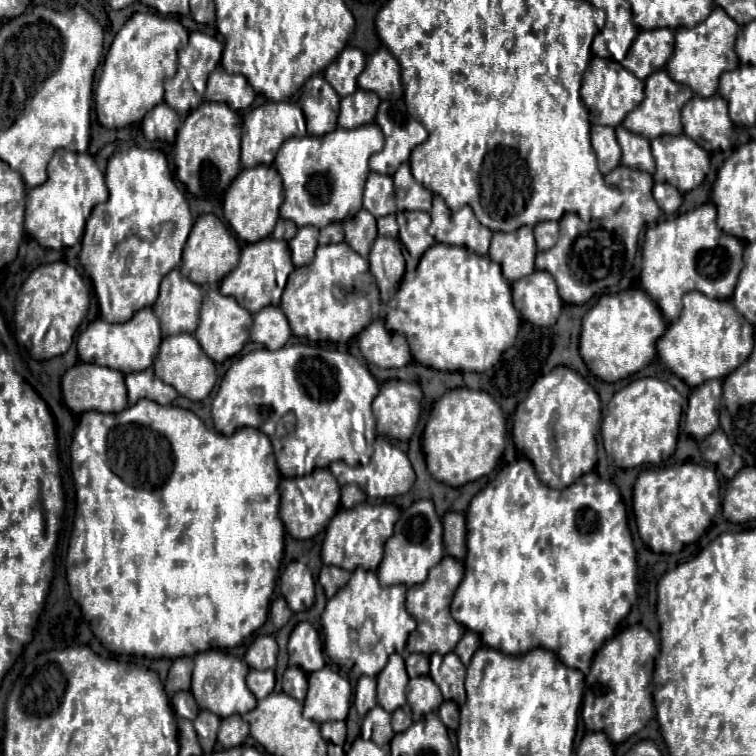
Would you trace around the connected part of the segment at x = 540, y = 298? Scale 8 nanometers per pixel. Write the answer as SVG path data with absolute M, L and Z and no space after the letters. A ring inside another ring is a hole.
M534 271L530 277L514 281L512 295L518 313L534 325L554 325L560 315L562 299L558 295L556 281L546 271Z

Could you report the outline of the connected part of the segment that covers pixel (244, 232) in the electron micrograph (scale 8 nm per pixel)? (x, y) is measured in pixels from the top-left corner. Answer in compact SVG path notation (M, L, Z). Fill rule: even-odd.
M258 165L254 169L242 169L226 191L224 217L242 241L254 243L272 235L282 201L284 201L282 179L278 177L278 171L274 167Z

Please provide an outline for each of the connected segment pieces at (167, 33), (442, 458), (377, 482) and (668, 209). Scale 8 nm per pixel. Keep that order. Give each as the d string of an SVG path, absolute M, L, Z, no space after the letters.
M134 13L116 33L104 59L96 85L94 103L100 125L108 129L140 123L142 117L164 101L164 81L174 77L178 57L176 51L186 45L188 31L180 21L158 13Z
M468 387L450 389L434 403L430 419L424 429L422 447L428 471L434 479L446 485L462 487L464 483L488 475L496 467L504 451L504 439L506 439L504 413L486 391L474 391Z
M377 434L375 440L372 441L371 458L367 464L351 466L345 461L335 461L323 468L330 469L340 485L356 483L372 499L388 499L394 495L404 495L404 493L408 493L408 489L414 483L414 469L408 461L406 453L402 453L388 439Z
M656 183L654 185L654 199L658 203L658 207L670 215L670 213L676 213L680 203L682 203L682 193L678 193L678 189L674 189L672 185L666 185L666 183Z

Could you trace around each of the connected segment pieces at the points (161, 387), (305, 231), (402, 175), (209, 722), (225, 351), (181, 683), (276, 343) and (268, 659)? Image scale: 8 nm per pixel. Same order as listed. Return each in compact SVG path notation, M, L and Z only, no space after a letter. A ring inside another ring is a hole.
M146 369L140 373L126 375L126 387L128 387L128 403L134 405L142 397L150 397L152 401L158 401L160 405L168 405L176 399L176 389L166 385L154 375L154 369Z
M300 227L296 237L288 243L292 257L294 257L294 267L310 265L314 259L314 251L318 247L318 229L314 227Z
M402 163L392 179L394 179L398 211L430 211L434 193L416 183L408 163Z
M200 711L200 715L194 721L194 729L198 733L198 741L204 753L210 753L216 745L216 735L220 729L220 717L210 711Z
M210 289L202 301L202 311L200 311L200 323L198 323L198 329L196 329L196 339L198 343L202 345L204 353L216 361L216 363L222 363L234 355L238 355L244 347L244 343L248 341L248 331L250 331L250 325L252 325L252 315L242 309L234 297L226 297L226 295L220 295L220 291L216 289Z
M178 657L174 659L168 679L166 679L166 691L176 693L176 691L190 691L190 679L192 679L192 669L194 661L192 657Z
M266 307L254 315L250 339L268 347L280 349L290 339L290 325L280 307Z
M260 635L248 647L244 661L252 669L272 669L276 665L276 653L278 653L276 639L272 635Z

